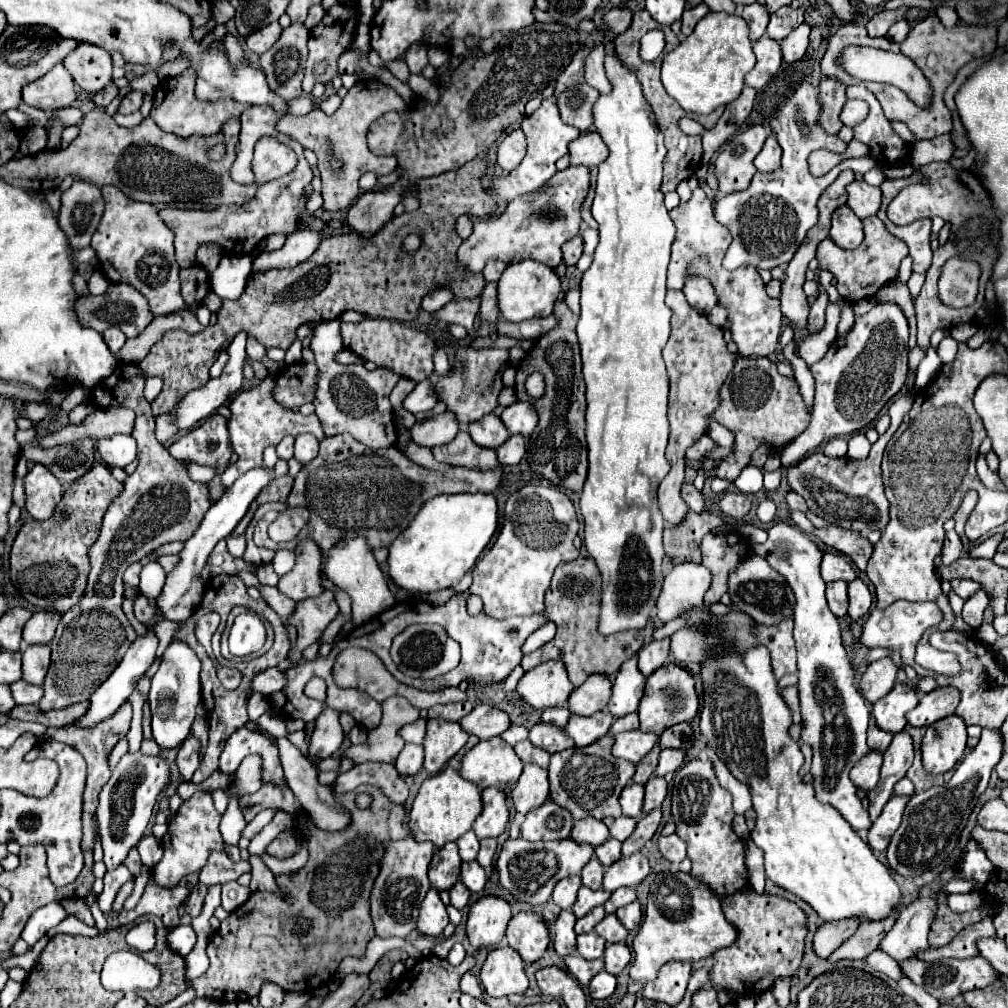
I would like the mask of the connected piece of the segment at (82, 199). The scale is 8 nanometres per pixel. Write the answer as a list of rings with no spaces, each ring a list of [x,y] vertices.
[[[77,179],[61,195],[59,225],[65,231],[69,245],[73,249],[89,247],[101,215],[103,215],[103,197],[97,185]]]

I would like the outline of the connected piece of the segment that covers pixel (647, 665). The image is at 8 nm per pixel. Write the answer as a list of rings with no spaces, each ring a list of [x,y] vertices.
[[[669,637],[651,641],[639,651],[639,671],[649,677],[655,669],[659,669],[669,657]]]

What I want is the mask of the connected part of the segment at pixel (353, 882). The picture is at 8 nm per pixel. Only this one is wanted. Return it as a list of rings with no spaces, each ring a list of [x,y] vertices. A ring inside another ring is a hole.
[[[357,787],[351,793],[337,795],[337,799],[353,815],[351,825],[339,833],[327,833],[311,825],[307,865],[295,875],[291,875],[291,879],[289,875],[277,877],[277,883],[285,891],[287,899],[267,891],[257,891],[251,893],[251,897],[241,907],[231,911],[231,915],[225,921],[221,921],[219,931],[215,931],[207,945],[207,957],[211,965],[205,975],[191,981],[197,997],[217,999],[217,991],[221,991],[223,995],[227,995],[227,1001],[251,999],[259,995],[263,983],[275,983],[285,991],[313,991],[319,985],[325,985],[335,975],[337,965],[345,955],[365,953],[367,941],[375,935],[373,921],[369,915],[369,893],[373,887],[373,879],[379,873],[377,867],[383,855],[383,843],[391,839],[409,837],[409,829],[403,823],[405,807],[389,803],[389,799],[385,799],[385,795],[377,787]],[[359,793],[367,793],[371,797],[371,805],[367,809],[357,807],[355,797]],[[297,919],[307,919],[311,923],[309,931],[303,933],[297,925]]]

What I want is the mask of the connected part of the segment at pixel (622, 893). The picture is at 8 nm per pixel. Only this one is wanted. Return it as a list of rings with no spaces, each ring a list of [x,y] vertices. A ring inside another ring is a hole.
[[[621,887],[621,889],[617,889],[617,891],[611,893],[609,901],[605,903],[605,911],[607,911],[607,913],[615,913],[619,907],[625,907],[625,905],[633,903],[635,899],[637,899],[635,889],[631,889],[631,887]]]

